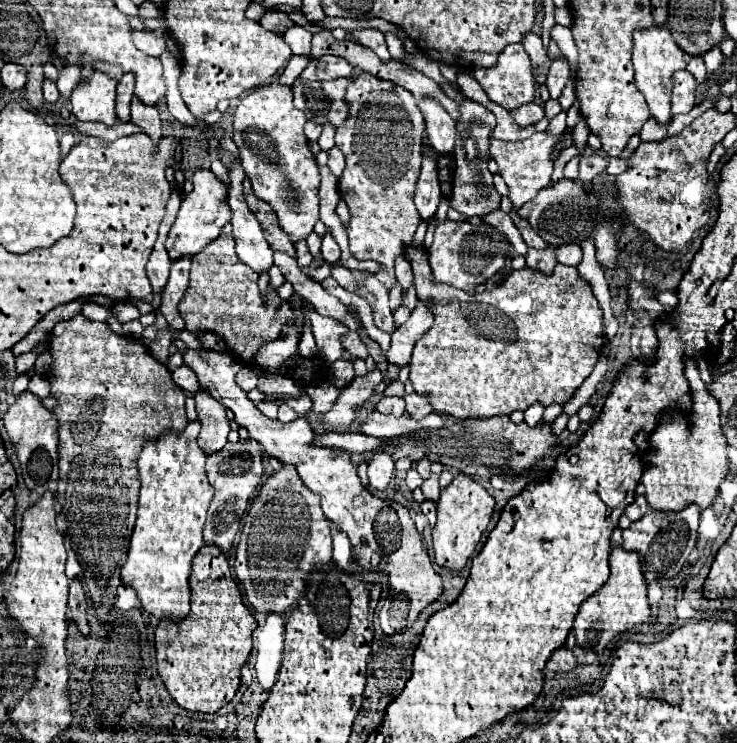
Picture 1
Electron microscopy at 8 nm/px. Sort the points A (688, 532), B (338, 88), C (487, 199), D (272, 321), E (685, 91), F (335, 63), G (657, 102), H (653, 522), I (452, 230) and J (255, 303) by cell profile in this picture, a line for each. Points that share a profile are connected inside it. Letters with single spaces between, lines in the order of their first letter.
A H
B
C
D J
E
F
G
I

